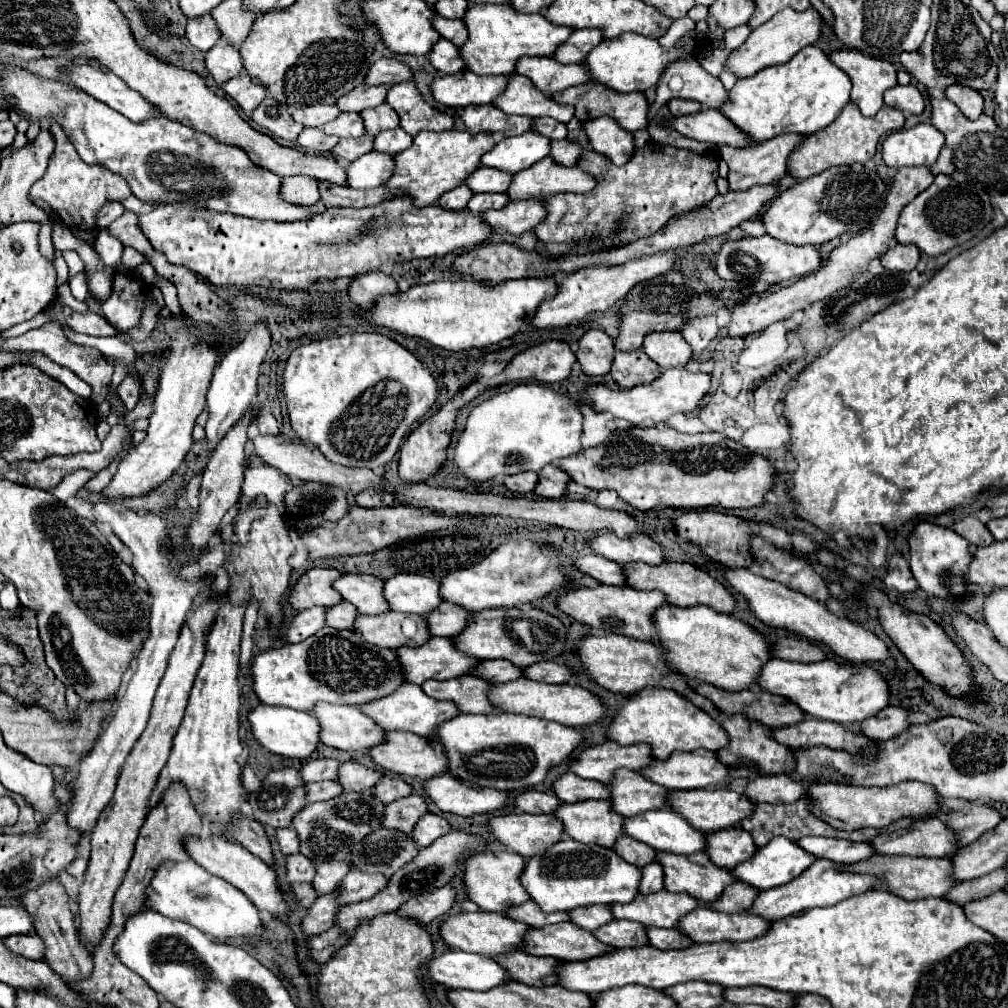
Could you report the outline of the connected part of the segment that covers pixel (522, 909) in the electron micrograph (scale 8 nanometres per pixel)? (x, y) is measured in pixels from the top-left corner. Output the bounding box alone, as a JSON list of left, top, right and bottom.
[508,902,570,928]

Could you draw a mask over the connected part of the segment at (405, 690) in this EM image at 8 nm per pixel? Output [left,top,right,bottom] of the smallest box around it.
[360,684,460,738]

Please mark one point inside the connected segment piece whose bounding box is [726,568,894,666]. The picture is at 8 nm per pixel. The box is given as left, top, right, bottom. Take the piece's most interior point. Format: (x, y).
(776, 605)

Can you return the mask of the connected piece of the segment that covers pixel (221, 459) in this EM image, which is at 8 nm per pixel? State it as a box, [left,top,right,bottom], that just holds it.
[188,410,258,554]

